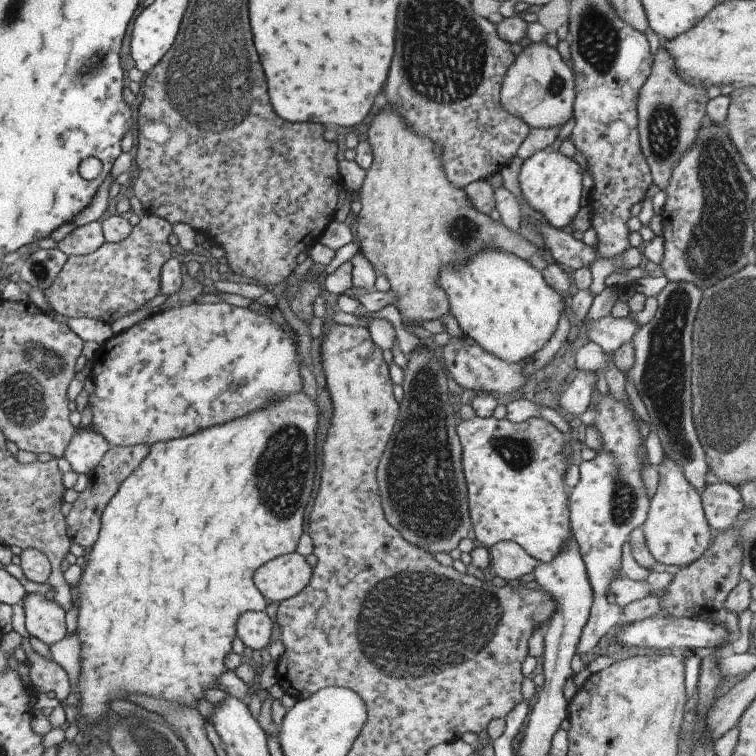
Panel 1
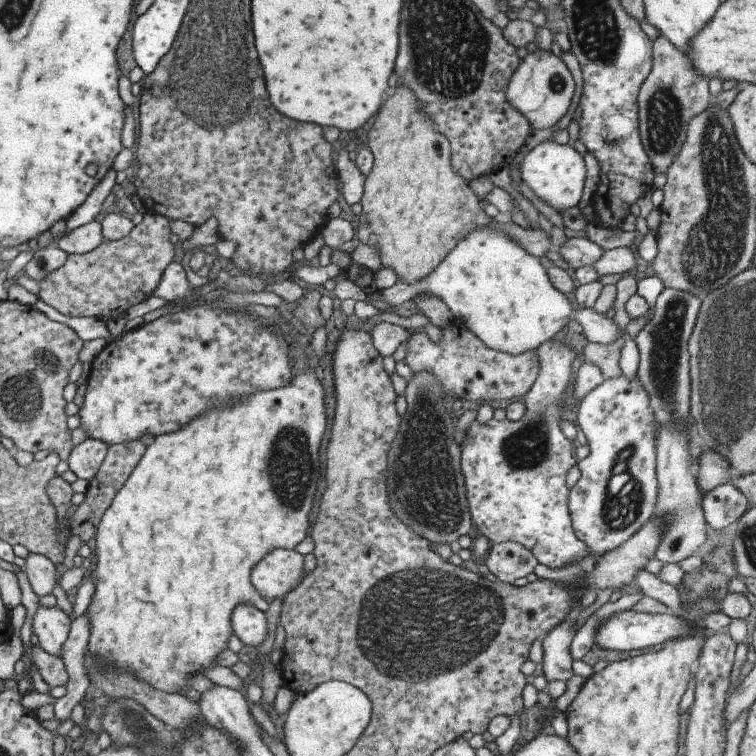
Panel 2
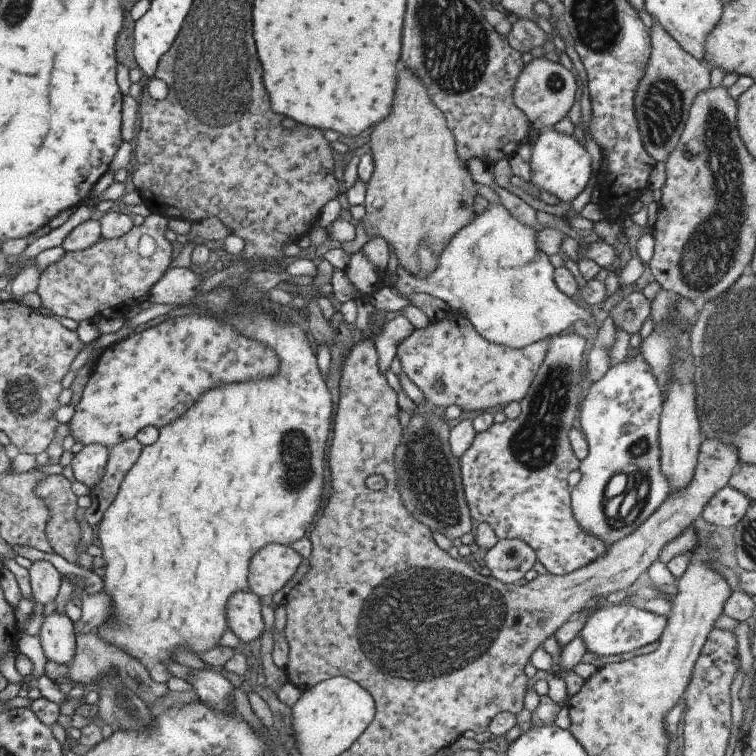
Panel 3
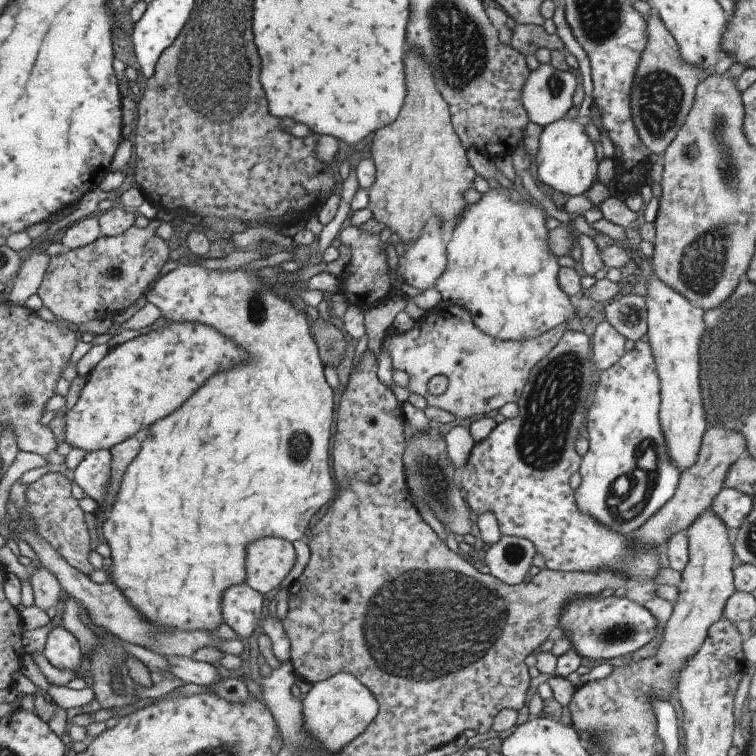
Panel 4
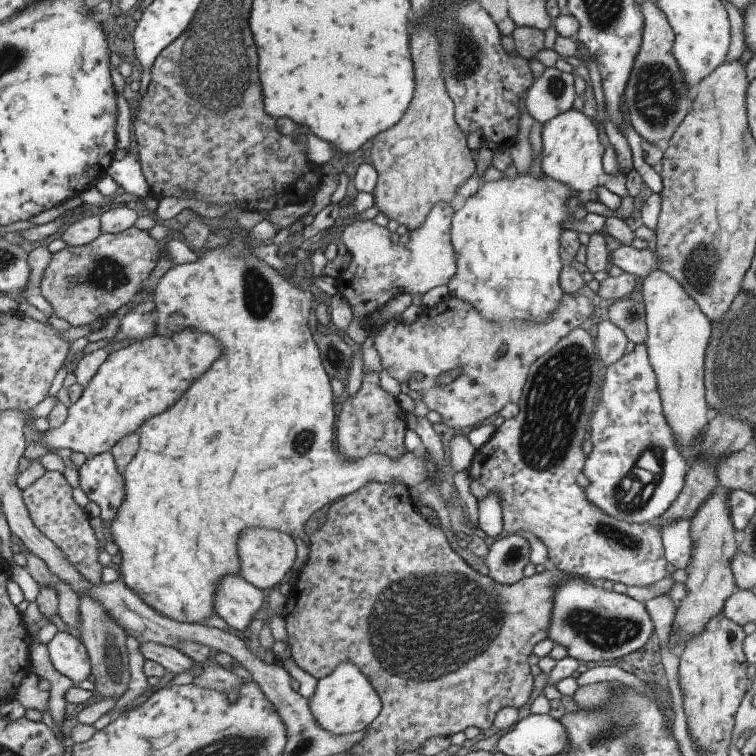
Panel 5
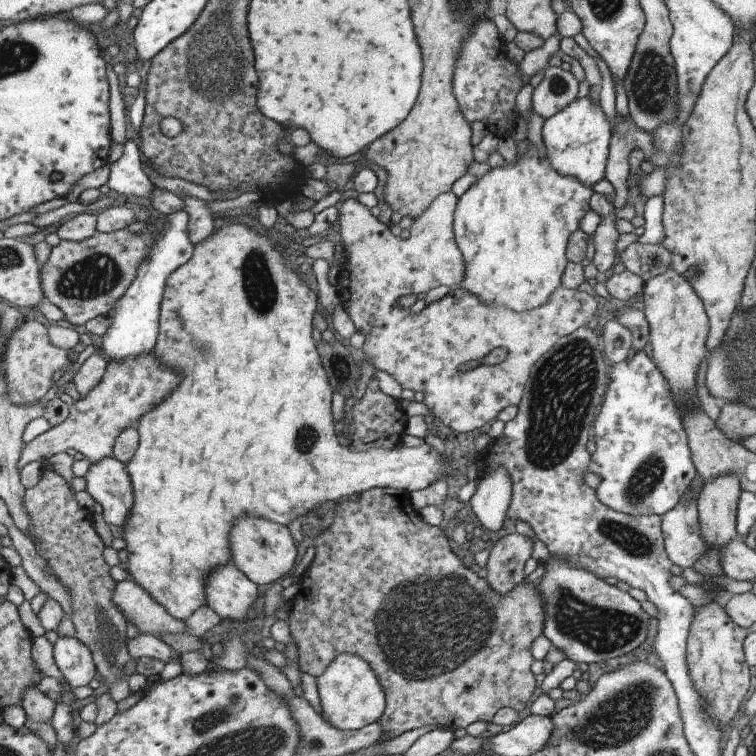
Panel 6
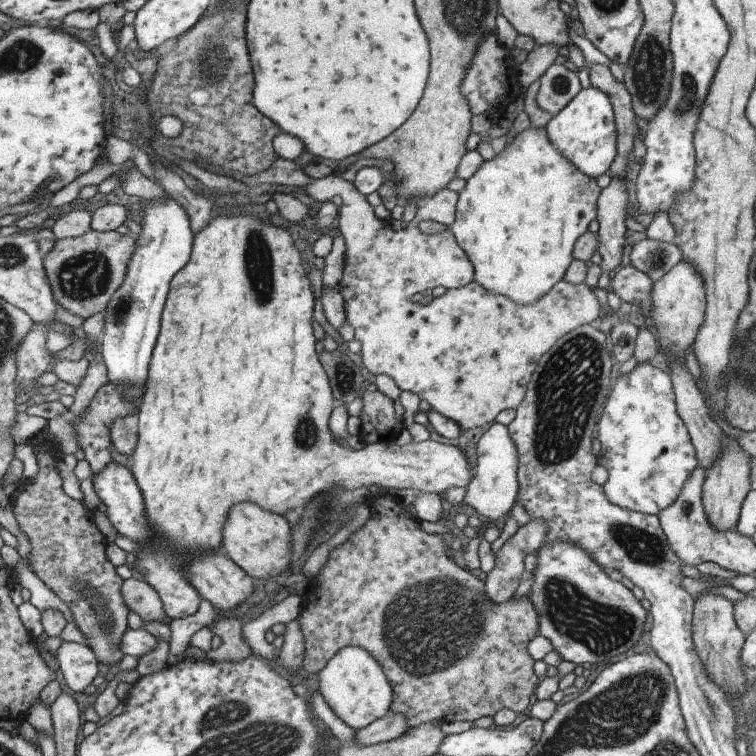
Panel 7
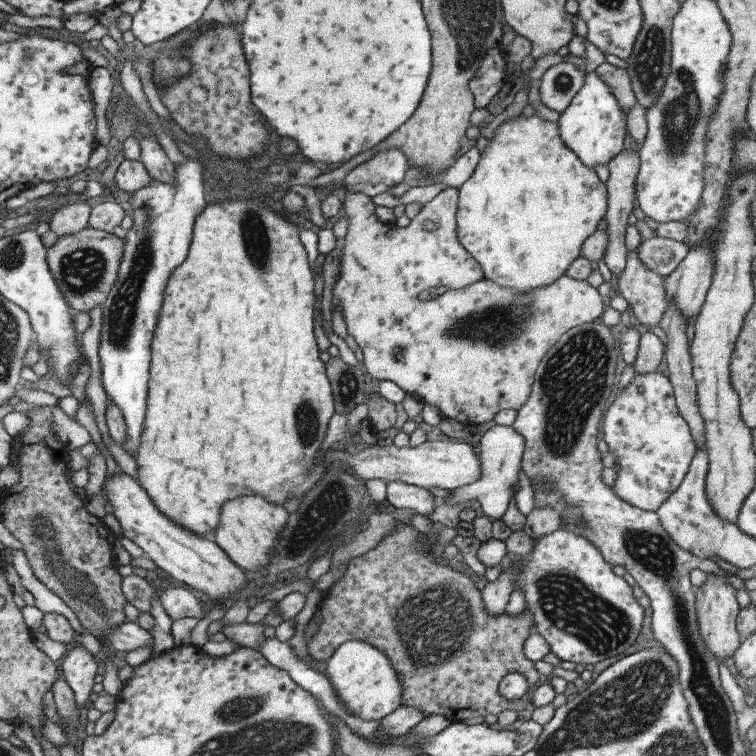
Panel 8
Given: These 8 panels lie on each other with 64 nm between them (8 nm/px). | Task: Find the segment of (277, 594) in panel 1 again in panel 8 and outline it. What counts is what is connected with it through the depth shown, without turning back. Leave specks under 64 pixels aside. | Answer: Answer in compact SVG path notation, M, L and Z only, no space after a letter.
M249 495L237 497L222 504L219 524L214 530L213 543L215 543L228 559L243 571L255 572L265 570L276 538L285 526L287 514L281 505L274 505L263 500L263 497Z

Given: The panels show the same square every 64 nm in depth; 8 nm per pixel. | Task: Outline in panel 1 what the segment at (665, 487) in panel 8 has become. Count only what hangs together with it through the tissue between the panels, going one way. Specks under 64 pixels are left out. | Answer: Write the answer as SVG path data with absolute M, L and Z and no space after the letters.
M606 389L605 393L599 393L597 392L597 404L591 404L591 406L588 404L588 407L586 408L586 411L578 416L579 420L586 426L587 424L591 424L592 422L595 422L595 426L597 427L597 430L599 430L599 434L601 434L601 440L603 440L603 452L596 452L595 458L590 461L582 461L578 465L579 470L579 480L577 484L569 490L568 494L568 500L569 500L569 524L571 528L571 532L574 536L574 539L576 540L576 543L578 544L578 551L581 557L581 560L584 564L584 571L589 583L589 586L592 590L592 605L590 606L590 611L588 614L588 619L586 620L585 626L583 627L583 630L580 634L580 639L578 640L577 646L576 646L576 654L580 654L582 652L587 652L597 644L599 638L603 636L604 634L607 634L610 632L611 628L617 627L618 623L620 622L620 615L622 613L623 607L617 606L617 604L609 604L607 600L605 599L606 593L608 592L609 584L611 584L611 581L615 579L618 576L618 573L620 572L621 568L621 544L623 542L628 540L628 534L630 530L633 530L633 528L638 527L641 528L642 524L644 523L644 520L646 519L648 504L650 500L647 500L645 497L645 492L639 477L639 458L641 460L645 460L646 463L648 463L648 459L646 457L646 449L639 448L639 438L637 430L635 429L635 426L633 426L633 420L631 420L631 412L629 411L629 408L627 406L623 406L621 402L615 402L611 396L608 394L608 389Z

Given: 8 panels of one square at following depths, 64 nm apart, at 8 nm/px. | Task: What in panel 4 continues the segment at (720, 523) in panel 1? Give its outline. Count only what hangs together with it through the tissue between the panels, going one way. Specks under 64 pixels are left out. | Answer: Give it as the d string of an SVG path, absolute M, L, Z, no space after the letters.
M722 487L710 504L710 510L722 520L727 530L734 531L750 511L753 499L738 490Z

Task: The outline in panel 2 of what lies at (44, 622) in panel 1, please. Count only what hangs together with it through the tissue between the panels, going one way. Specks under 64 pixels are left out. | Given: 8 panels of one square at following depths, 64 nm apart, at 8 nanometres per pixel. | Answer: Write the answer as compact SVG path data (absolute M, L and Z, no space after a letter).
M38 605L31 618L31 630L37 636L38 647L56 657L62 642L67 638L69 627L68 616L57 605L54 607Z

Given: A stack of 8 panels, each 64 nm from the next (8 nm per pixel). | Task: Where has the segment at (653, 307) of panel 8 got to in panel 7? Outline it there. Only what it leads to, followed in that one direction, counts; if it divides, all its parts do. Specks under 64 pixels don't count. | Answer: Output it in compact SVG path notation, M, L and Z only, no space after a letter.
M631 265L617 268L610 275L608 289L615 293L623 302L639 304L643 318L650 313L650 288L652 280L643 272L635 270Z

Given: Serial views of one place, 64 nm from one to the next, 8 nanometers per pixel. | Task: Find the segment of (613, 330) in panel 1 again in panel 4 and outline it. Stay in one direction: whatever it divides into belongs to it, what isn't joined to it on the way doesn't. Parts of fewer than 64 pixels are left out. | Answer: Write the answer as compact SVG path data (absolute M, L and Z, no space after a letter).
M489 188L486 193L481 195L479 202L474 205L466 206L460 218L453 224L451 239L446 244L446 265L444 266L443 272L435 279L431 287L437 290L441 295L441 300L449 302L454 310L459 311L465 309L468 311L471 318L473 318L474 325L478 327L481 332L500 341L522 341L536 337L556 326L567 323L575 314L571 302L567 299L568 296L558 287L556 278L557 271L560 267L557 265L555 256L550 251L546 241L548 232L550 231L549 228L546 228L549 218L544 214L539 203L533 206L533 204L529 204L527 200L521 197L520 200L522 202L512 202L509 200L507 196L509 196L511 192L513 192L513 190L507 190L505 188L503 188L503 190L491 190Z

